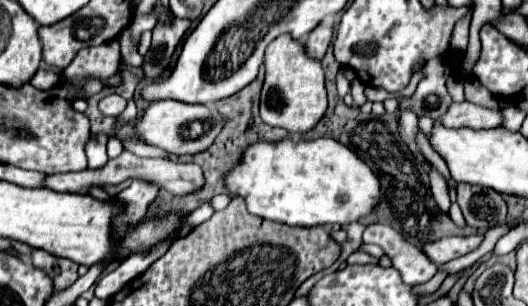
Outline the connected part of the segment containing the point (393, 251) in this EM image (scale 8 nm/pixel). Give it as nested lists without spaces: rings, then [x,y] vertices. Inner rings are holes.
[[[375,223],[363,233],[363,243],[379,245],[391,259],[393,267],[405,277],[407,285],[429,281],[437,273],[437,265],[415,245],[405,241],[393,227]]]

